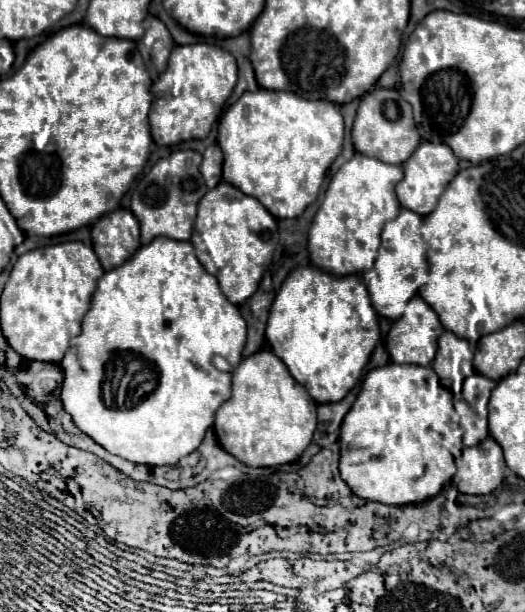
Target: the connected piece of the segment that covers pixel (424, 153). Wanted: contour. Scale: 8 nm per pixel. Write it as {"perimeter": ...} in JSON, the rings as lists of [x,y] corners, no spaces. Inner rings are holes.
{"perimeter":[[[423,141],[417,147],[417,151],[413,153],[413,157],[403,163],[403,171],[405,171],[405,177],[397,185],[397,197],[399,197],[401,207],[405,207],[409,211],[415,211],[419,215],[429,215],[435,209],[437,199],[445,191],[447,183],[457,175],[459,163],[455,159],[453,151],[449,151],[449,147],[445,143],[435,145],[435,143]]]}

